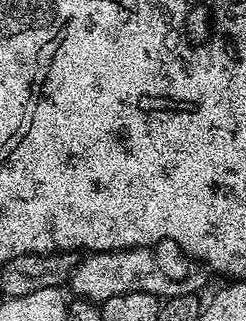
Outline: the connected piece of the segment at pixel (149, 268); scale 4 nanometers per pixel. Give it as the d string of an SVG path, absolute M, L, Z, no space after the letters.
M160 241L158 245L144 249L116 249L110 253L89 253L73 269L71 286L73 285L74 298L82 301L96 301L115 299L115 295L131 295L131 291L143 291L147 295L155 295L159 299L197 293L211 278L210 270L199 261L188 257L174 241Z

